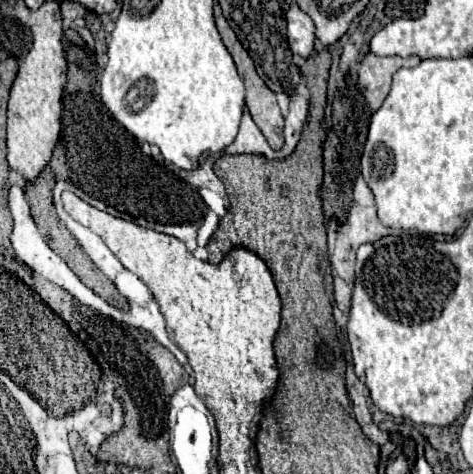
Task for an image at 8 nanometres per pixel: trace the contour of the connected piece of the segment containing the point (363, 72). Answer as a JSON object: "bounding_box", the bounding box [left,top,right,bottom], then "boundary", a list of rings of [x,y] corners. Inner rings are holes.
{"bounding_box":[359,53,419,109],"boundary":[[[367,53],[359,63],[359,87],[371,105],[371,109],[379,109],[385,101],[389,89],[391,89],[391,77],[401,67],[415,67],[419,63],[419,57],[379,57],[373,53]]]}

